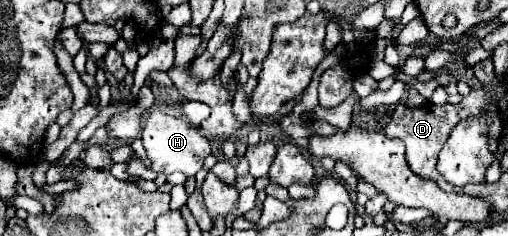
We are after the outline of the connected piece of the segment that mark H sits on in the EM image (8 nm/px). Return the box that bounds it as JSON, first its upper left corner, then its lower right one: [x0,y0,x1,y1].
[142,109,210,175]

